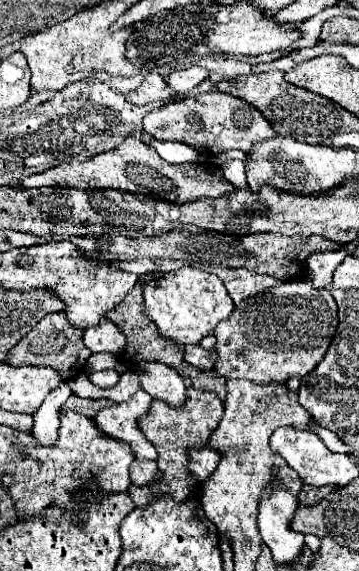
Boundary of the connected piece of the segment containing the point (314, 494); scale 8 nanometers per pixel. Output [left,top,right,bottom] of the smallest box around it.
[298,485,336,505]

